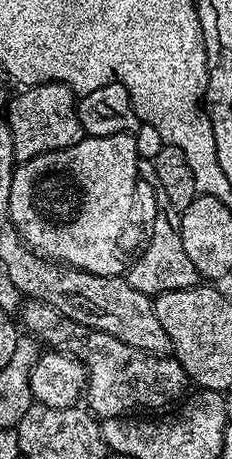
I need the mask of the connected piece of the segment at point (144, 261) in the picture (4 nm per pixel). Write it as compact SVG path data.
M139 158L138 178L143 184L147 183L154 190L154 224L150 227L150 240L147 241L146 248L142 251L142 256L131 267L129 264L124 277L132 285L132 289L151 297L163 295L176 289L199 286L200 276L198 271L192 265L191 258L184 253L179 231L179 212L175 211L173 205L168 201L168 193L164 193L151 160Z

